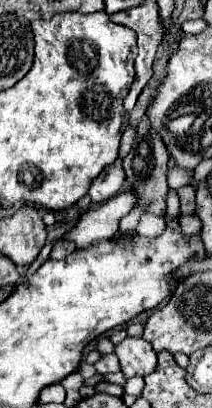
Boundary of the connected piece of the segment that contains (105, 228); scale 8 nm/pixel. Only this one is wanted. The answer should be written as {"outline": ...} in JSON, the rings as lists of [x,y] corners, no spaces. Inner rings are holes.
{"outline":[[[131,190],[119,192],[107,204],[87,210],[81,220],[67,232],[65,240],[73,240],[77,248],[87,248],[97,240],[109,240],[119,230],[119,220],[127,216],[135,206],[135,194]]]}

